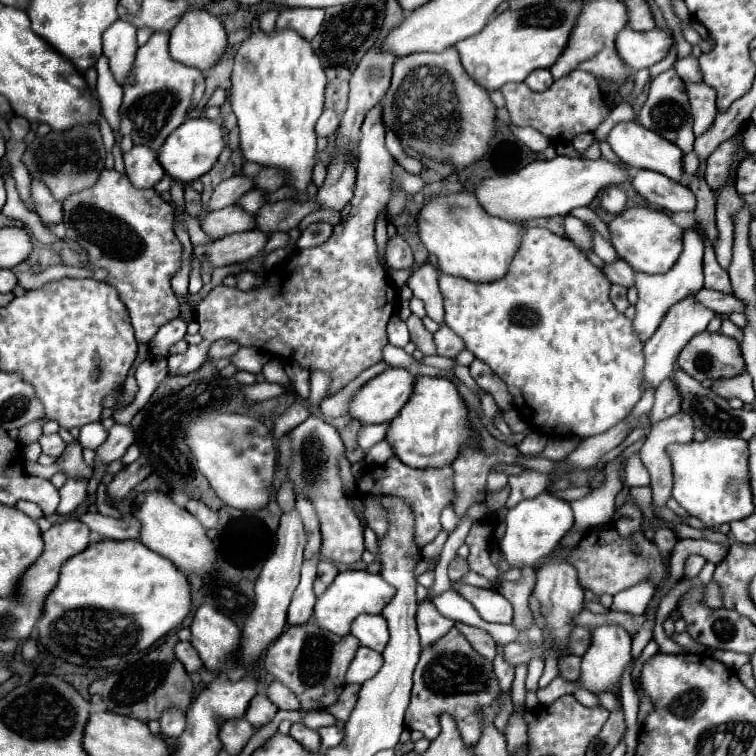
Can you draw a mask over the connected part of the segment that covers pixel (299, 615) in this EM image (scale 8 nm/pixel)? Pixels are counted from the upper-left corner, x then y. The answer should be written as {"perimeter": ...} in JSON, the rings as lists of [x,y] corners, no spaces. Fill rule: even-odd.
{"perimeter":[[[318,556],[312,558],[312,562],[304,562],[302,566],[302,576],[300,576],[300,584],[294,590],[292,602],[288,606],[288,624],[290,626],[298,626],[298,624],[306,624],[308,618],[312,616],[312,608],[316,602],[316,596],[312,592],[312,582],[316,578],[316,566],[318,566]]]}

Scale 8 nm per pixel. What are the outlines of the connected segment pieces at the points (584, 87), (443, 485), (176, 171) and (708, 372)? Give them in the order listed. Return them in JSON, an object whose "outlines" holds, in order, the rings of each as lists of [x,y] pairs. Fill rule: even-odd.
{"outlines":[[[[580,70],[556,80],[544,92],[532,92],[524,82],[506,84],[500,92],[504,94],[506,110],[514,126],[532,126],[552,142],[570,142],[582,132],[594,132],[596,126],[608,116],[608,108],[604,104],[604,94],[598,88],[598,80],[592,74]]],[[[390,458],[386,464],[380,466],[372,466],[364,478],[358,484],[358,490],[366,502],[366,520],[372,526],[372,530],[376,532],[376,536],[382,536],[388,528],[386,524],[386,514],[384,510],[376,504],[378,496],[384,494],[394,494],[404,498],[416,516],[416,542],[420,548],[424,548],[426,544],[430,544],[436,534],[440,532],[440,512],[444,506],[448,506],[452,502],[454,496],[454,484],[452,484],[452,468],[428,468],[428,470],[416,470],[410,468],[406,464],[400,462],[400,458]],[[424,514],[424,516],[420,516]]],[[[192,118],[184,122],[184,126],[178,126],[172,132],[172,138],[164,142],[164,146],[158,152],[158,162],[166,170],[166,174],[170,174],[174,180],[182,184],[190,184],[192,180],[198,180],[202,174],[206,174],[214,166],[222,148],[224,148],[222,126],[208,118]]],[[[700,332],[684,350],[676,362],[684,372],[692,374],[701,384],[711,388],[718,378],[734,378],[744,372],[744,358],[740,344],[734,338],[720,336],[718,332]],[[712,378],[712,380],[706,379]]]]}

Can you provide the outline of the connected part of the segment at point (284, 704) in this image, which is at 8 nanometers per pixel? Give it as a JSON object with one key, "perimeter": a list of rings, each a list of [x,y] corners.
{"perimeter":[[[274,680],[268,690],[266,696],[280,708],[280,710],[298,710],[300,702],[296,698],[296,694],[292,694],[292,690],[288,690],[288,686],[284,686],[282,682]]]}

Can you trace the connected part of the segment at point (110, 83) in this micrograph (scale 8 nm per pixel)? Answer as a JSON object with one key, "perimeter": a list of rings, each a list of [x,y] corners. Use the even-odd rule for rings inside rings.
{"perimeter":[[[102,56],[96,62],[96,70],[98,70],[98,84],[96,84],[96,94],[98,100],[102,104],[102,112],[106,116],[106,120],[110,122],[112,130],[116,130],[118,126],[118,108],[122,102],[122,86],[116,82],[110,66],[108,66],[108,58]]]}

